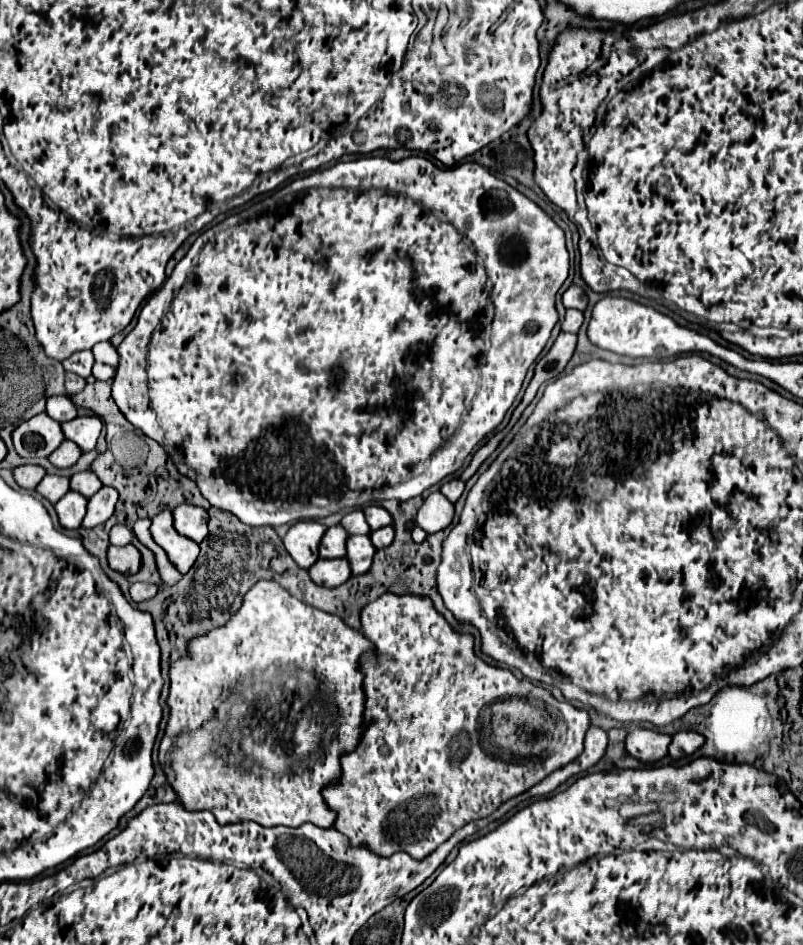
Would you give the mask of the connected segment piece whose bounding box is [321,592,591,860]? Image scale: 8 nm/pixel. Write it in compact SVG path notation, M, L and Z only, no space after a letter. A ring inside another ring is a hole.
M385 592L385 594L379 596L375 602L371 602L371 604L367 604L367 606L361 608L361 634L363 634L367 640L373 642L373 650L363 652L361 658L359 658L359 670L365 674L365 678L363 678L363 692L365 692L365 712L363 712L363 722L365 722L365 724L363 724L363 734L361 734L361 738L359 738L357 748L355 748L353 752L341 754L341 758L339 758L339 760L341 760L341 778L339 778L339 782L337 782L337 784L329 784L329 786L325 786L325 788L321 790L321 796L325 798L325 804L337 814L337 818L335 818L335 822L333 822L333 828L339 830L343 836L347 836L347 840L349 840L351 846L357 848L357 846L363 846L363 844L365 844L367 850L369 850L371 854L377 854L377 856L391 856L391 854L395 854L395 852L407 852L411 858L423 860L425 856L431 854L431 850L435 850L439 844L443 844L455 830L459 830L459 828L465 826L467 822L473 822L473 820L479 820L479 818L489 816L491 812L495 812L495 810L499 808L499 804L503 804L505 800L509 800L509 798L513 798L513 796L519 796L521 792L529 790L531 786L535 786L537 782L541 782L545 776L549 776L549 774L555 772L557 768L569 764L575 756L579 756L579 754L583 752L585 732L587 732L589 726L591 726L589 714L587 714L585 710L575 708L575 706L569 704L569 702L559 702L559 700L555 700L553 694L551 694L549 690L543 690L543 688L539 688L537 684L531 682L529 692L523 692L521 696L525 696L533 706L539 706L539 708L541 708L541 704L543 704L543 708L545 708L547 714L551 716L551 720L553 720L553 724L555 724L555 726L553 726L553 734L551 734L551 736L553 736L553 740L551 740L553 748L545 750L545 752L541 754L541 758L531 758L531 762L533 762L531 766L529 766L529 760L527 760L527 758L525 758L523 762L521 762L521 758L515 758L515 762L513 762L513 760L507 760L507 762L505 762L505 760L501 760L501 758L495 758L495 756L485 753L480 747L479 742L477 742L477 738L479 738L479 734L477 734L477 732L479 732L479 712L481 712L481 708L483 708L485 704L491 702L491 698L499 698L499 700L511 698L511 675L514 674L511 670L483 662L483 660L475 654L475 650L473 650L473 636L471 636L471 634L461 634L461 632L453 630L451 624L435 610L431 598L421 596L421 594L401 594L401 596L399 596L399 594L393 594L393 592ZM383 744L389 748L389 756L381 756L379 748L381 748Z

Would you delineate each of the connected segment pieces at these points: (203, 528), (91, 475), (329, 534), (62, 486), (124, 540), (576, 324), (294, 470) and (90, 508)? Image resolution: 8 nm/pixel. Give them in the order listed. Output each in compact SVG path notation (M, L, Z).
M179 504L173 510L175 530L187 538L193 538L195 542L201 542L209 534L207 518L209 518L207 510L193 504Z
M85 470L85 472L77 472L71 476L71 490L83 494L85 498L91 498L99 488L101 488L101 480L97 478L95 472Z
M341 526L327 528L319 544L319 556L321 558L341 558L345 540L347 540L347 532Z
M47 474L47 476L37 484L37 492L39 492L43 498L47 498L51 504L55 504L63 494L69 492L69 478Z
M117 524L117 526L113 526L111 528L111 544L113 546L123 546L123 544L129 544L131 542L131 530L127 528L127 526L121 526L121 524Z
M567 310L561 328L563 328L563 332L575 332L577 334L579 328L581 328L581 324L583 324L583 312L579 312L579 310Z
M386 156L339 162L327 170L293 180L271 192L263 202L227 216L195 240L161 290L147 300L135 328L119 344L121 358L113 380L113 400L135 428L167 450L183 476L195 476L201 494L215 508L235 514L243 524L281 526L303 518L329 516L343 508L365 506L373 500L409 500L461 470L475 446L503 422L505 412L521 390L527 368L541 354L553 326L559 322L555 294L567 272L565 232L533 200L489 174L481 164L463 162L453 168L439 168L423 156L409 156L399 162L391 162Z
M103 486L87 504L87 514L83 518L83 526L85 528L93 528L99 526L103 522L107 522L115 510L115 502L117 502L117 490Z

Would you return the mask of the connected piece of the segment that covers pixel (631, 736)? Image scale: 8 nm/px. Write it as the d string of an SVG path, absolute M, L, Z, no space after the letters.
M635 728L627 734L627 752L641 762L657 762L667 756L669 742L671 742L671 736L667 734Z

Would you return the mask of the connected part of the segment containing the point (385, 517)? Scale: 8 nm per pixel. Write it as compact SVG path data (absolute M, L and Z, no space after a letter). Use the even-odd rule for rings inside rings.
M371 504L371 506L365 506L363 508L363 514L367 518L367 524L371 526L371 530L377 530L377 528L383 528L383 526L389 526L393 522L391 514L383 508L383 506L377 506L377 504Z

